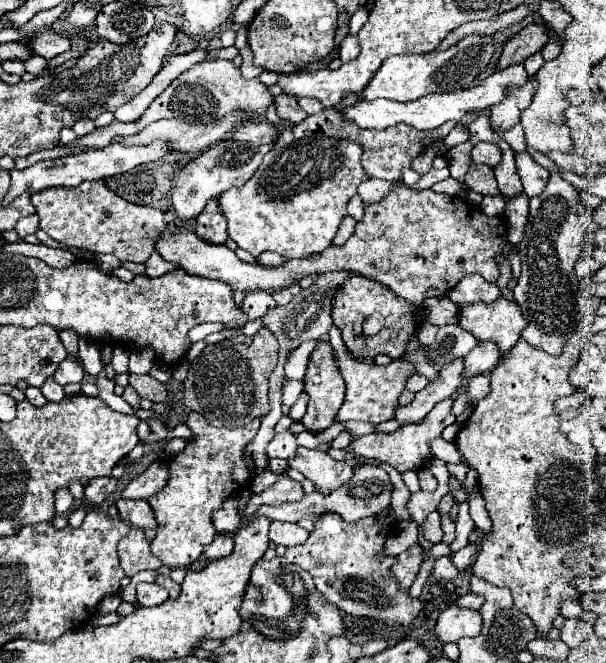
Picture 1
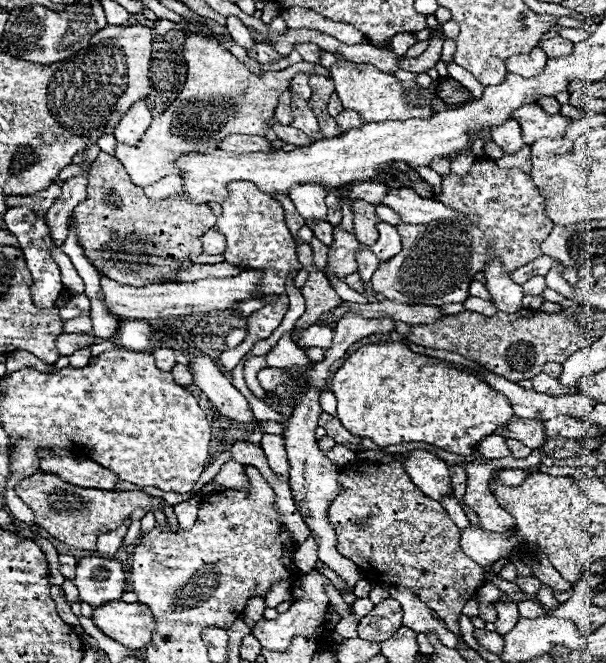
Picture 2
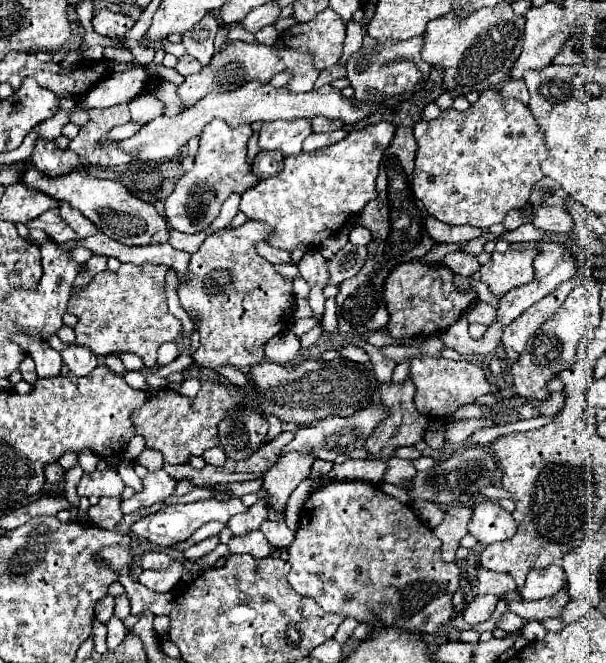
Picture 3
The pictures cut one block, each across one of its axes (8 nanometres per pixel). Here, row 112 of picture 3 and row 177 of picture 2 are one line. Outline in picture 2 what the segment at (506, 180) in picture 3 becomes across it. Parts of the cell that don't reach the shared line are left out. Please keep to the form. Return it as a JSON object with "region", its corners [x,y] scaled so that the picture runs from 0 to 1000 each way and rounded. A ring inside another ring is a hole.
{"region":[[[789,241],[776,253],[769,265],[756,265],[749,259],[729,265],[729,287],[716,287],[716,302],[733,311],[762,320],[762,332],[719,332],[710,338],[657,338],[657,353],[663,356],[663,380],[644,392],[630,392],[624,407],[614,416],[617,440],[634,443],[640,452],[673,456],[673,459],[713,459],[729,462],[743,456],[766,456],[772,443],[772,431],[782,422],[782,413],[799,410],[809,392],[809,374],[818,377],[832,413],[845,413],[851,404],[868,401],[871,395],[894,386],[891,368],[911,350],[914,335],[898,323],[898,299],[888,281],[878,275],[871,262],[855,253],[825,253],[815,241]]]}

